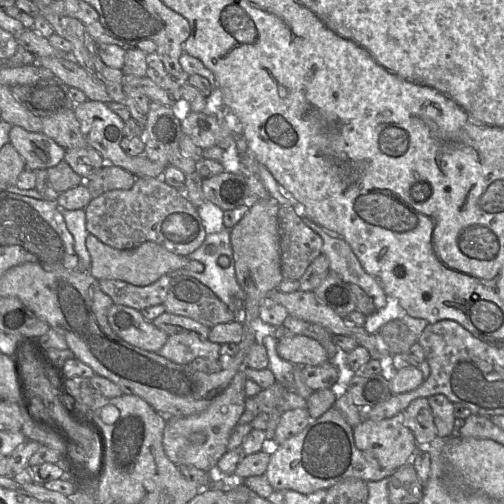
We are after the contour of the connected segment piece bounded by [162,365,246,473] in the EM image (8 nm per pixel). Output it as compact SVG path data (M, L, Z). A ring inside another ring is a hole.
M242 365L232 378L229 386L204 411L186 417L167 417L162 444L166 456L176 466L193 465L200 470L216 473L217 462L228 451L227 446L230 436L245 410L244 383L246 376L244 368L245 366ZM194 432L205 433L206 441L200 445L190 443L188 436Z

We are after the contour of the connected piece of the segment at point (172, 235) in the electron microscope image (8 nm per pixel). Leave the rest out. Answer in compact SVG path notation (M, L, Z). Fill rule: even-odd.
M137 177L128 190L111 190L92 198L84 211L87 231L115 249L133 249L145 242L155 242L187 256L201 246L207 235L197 207L161 177Z

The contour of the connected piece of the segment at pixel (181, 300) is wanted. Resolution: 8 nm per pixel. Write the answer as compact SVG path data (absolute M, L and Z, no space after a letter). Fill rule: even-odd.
M191 276L172 278L163 305L168 313L191 318L208 328L236 320L227 304Z

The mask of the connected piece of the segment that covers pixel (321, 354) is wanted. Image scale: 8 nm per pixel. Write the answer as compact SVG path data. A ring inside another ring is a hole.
M303 335L279 338L276 351L280 358L295 366L318 366L329 361L323 346L318 341Z

